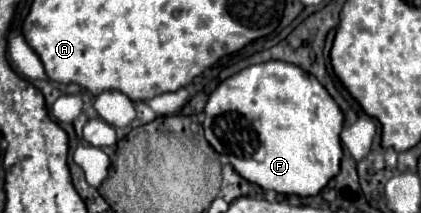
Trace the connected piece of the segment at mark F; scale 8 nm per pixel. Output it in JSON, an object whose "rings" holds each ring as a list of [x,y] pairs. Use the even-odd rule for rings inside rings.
{"rings":[[[263,62],[247,66],[235,76],[223,80],[209,96],[205,106],[205,138],[219,152],[225,154],[231,166],[249,182],[263,190],[275,190],[279,194],[315,196],[331,178],[339,174],[343,148],[339,144],[339,128],[343,128],[343,112],[331,94],[319,84],[319,80],[289,62]]]}

